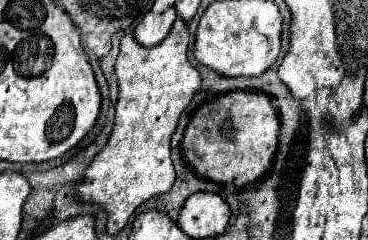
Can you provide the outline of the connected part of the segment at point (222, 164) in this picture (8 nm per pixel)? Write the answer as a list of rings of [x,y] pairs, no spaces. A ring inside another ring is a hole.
[[[231,91],[203,103],[191,117],[181,149],[185,161],[205,179],[245,187],[267,173],[277,149],[279,117],[271,99],[259,91]]]

